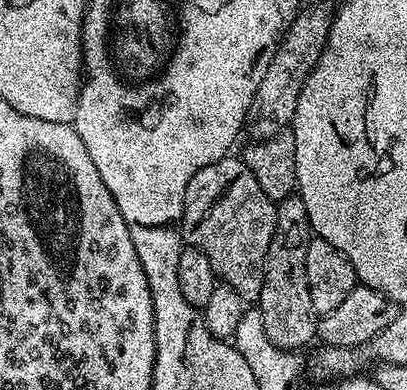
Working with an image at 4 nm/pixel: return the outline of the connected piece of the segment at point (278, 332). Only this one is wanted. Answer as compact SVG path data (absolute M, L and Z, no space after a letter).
M300 196L284 198L283 201L276 203L276 207L275 232L267 248L261 294L255 302L261 312L267 340L271 340L275 348L301 352L309 341L317 338L319 321L319 316L311 304L311 288L307 288L305 265L307 248L311 241L309 217Z

